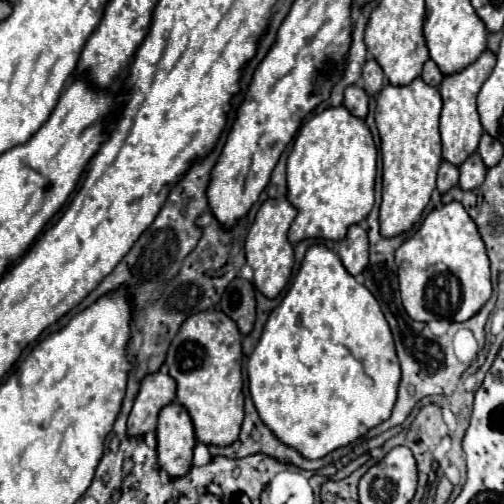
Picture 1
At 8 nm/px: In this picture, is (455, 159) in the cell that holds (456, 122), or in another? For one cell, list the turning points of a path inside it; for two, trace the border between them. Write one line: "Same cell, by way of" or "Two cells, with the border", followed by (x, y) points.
Same cell, by way of (447, 137)

